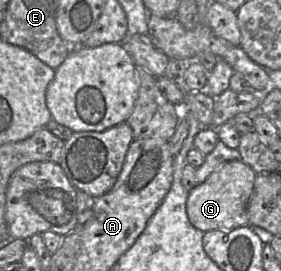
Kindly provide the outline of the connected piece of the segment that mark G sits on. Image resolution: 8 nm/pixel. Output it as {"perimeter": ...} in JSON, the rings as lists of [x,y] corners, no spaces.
{"perimeter":[[[232,160],[217,167],[207,179],[188,193],[186,212],[197,229],[233,230],[248,225],[247,206],[253,191],[256,173],[242,160]]]}

